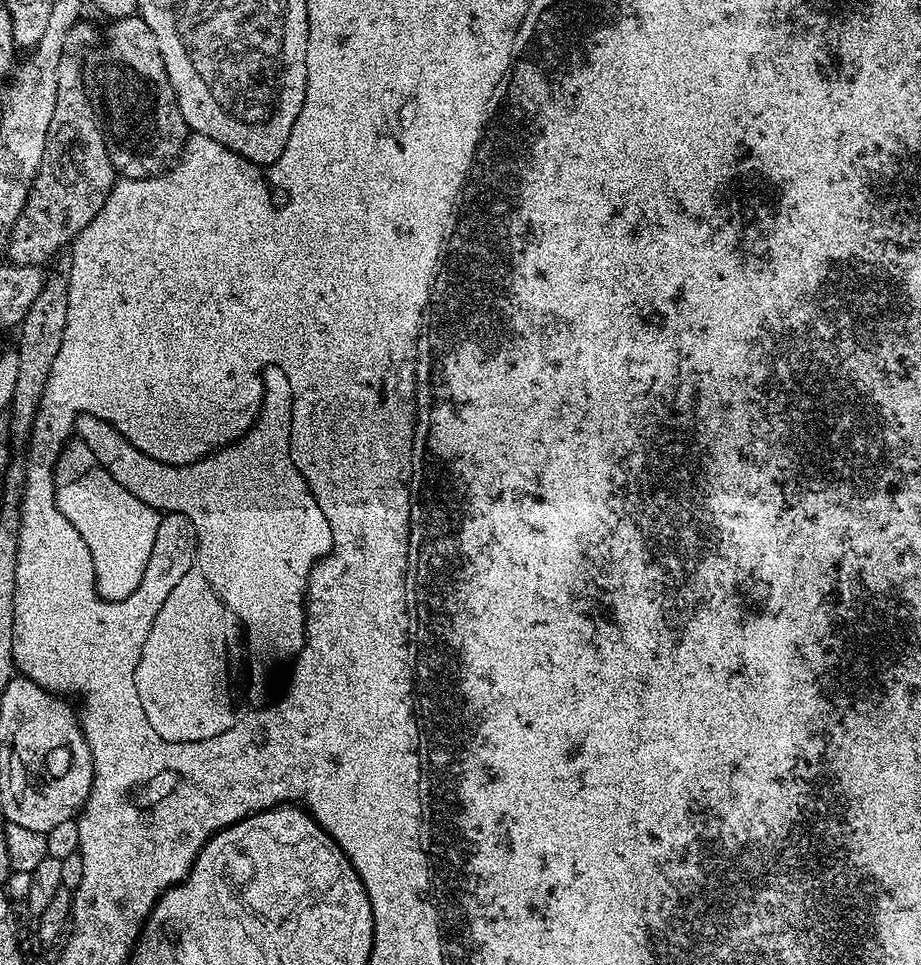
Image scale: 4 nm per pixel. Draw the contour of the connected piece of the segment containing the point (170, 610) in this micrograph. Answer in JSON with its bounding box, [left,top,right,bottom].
[138,572,229,745]

